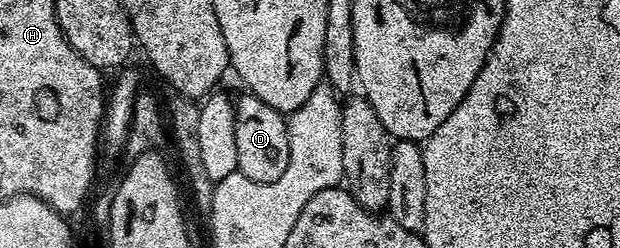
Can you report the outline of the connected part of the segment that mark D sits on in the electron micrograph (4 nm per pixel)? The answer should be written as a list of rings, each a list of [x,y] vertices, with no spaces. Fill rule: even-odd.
[[[243,92],[235,102],[235,135],[238,173],[261,184],[281,180],[291,159],[291,134],[287,130],[287,118],[284,115],[262,102],[257,95]]]

